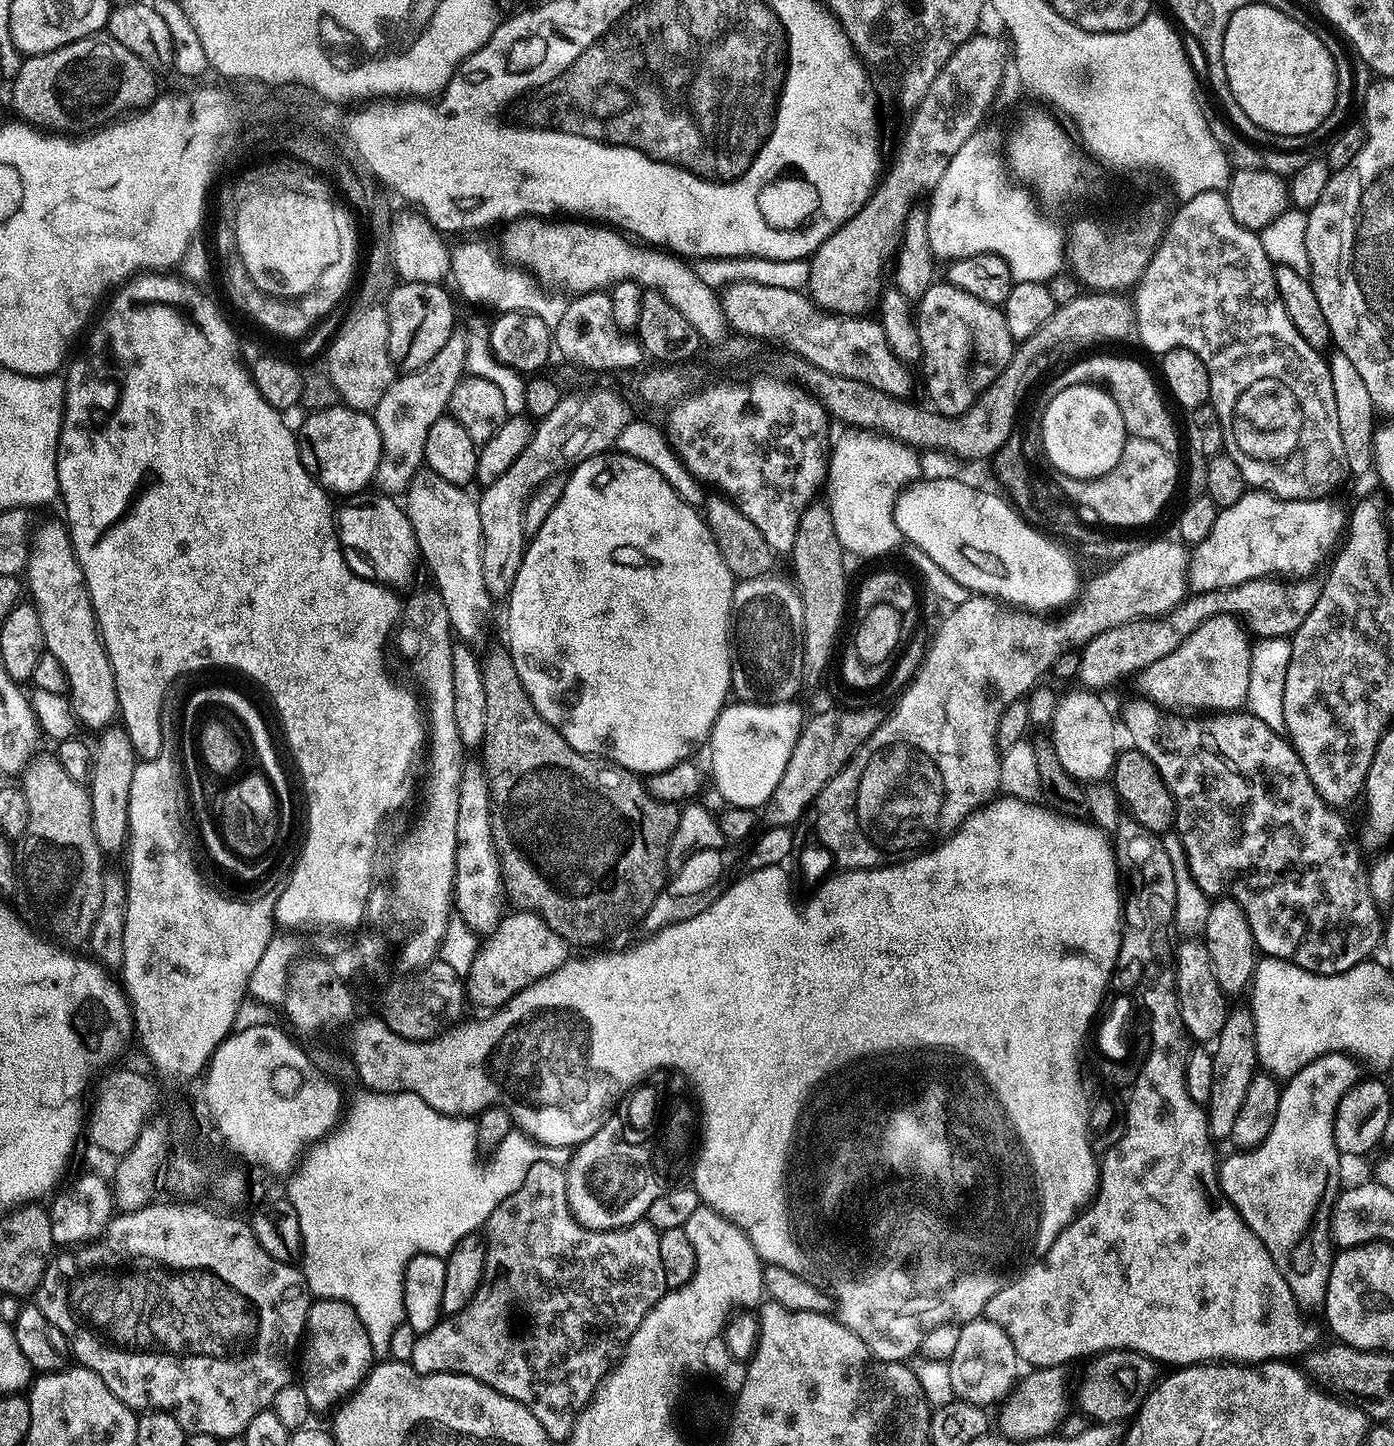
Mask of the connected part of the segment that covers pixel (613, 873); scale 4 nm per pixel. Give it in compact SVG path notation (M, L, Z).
M496 653L490 660L484 660L483 676L486 690L486 728L482 743L484 757L482 763L488 775L488 789L492 795L492 837L496 852L500 855L500 865L504 874L507 893L520 900L519 907L529 912L536 912L556 934L561 936L570 946L576 944L600 944L611 938L615 932L628 928L632 923L643 921L648 908L660 892L665 891L668 870L668 851L670 838L674 838L674 830L678 830L680 808L675 804L660 800L652 793L651 787L644 784L639 775L624 768L621 764L611 763L603 758L588 756L584 752L574 750L566 738L532 704L532 699L526 694L522 682L518 678L518 670L512 664L511 655Z

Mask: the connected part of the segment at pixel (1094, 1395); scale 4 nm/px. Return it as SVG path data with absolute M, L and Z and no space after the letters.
M1113 1348L1111 1352L1099 1353L1089 1364L1092 1365L1085 1370L1080 1385L1074 1388L1075 1407L1089 1421L1098 1424L1116 1426L1119 1425L1119 1420L1131 1421L1158 1379L1157 1365L1148 1356L1125 1348Z

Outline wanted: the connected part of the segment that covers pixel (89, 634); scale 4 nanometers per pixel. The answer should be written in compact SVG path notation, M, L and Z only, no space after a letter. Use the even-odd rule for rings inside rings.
M63 523L48 524L31 539L26 588L32 591L31 603L41 620L42 638L47 652L58 658L66 676L68 701L81 725L103 730L117 719L116 683L110 658L96 627L96 615L88 587L72 545L72 534Z

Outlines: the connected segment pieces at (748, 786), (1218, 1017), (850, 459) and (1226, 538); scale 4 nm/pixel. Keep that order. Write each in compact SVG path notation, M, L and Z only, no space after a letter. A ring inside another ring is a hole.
M755 702L729 703L721 708L712 727L710 745L712 744L712 776L714 786L722 790L722 798L733 808L763 809L772 799L778 781L782 779L782 770L790 762L790 754L800 737L804 717L800 714L799 703L758 704Z
M1186 938L1176 952L1176 991L1179 1012L1189 1037L1196 1042L1208 1044L1220 1035L1222 1026L1229 1016L1230 1008L1226 1006L1228 998L1218 986L1214 976L1213 963L1203 941L1198 938Z
M848 430L845 436L840 436L830 448L830 455L828 456L828 467L826 471L826 488L828 486L829 496L826 497L826 503L831 510L832 517L834 518L834 534L838 534L838 542L845 553L856 556L884 556L887 552L895 550L899 544L902 544L902 537L898 526L895 522L895 510L897 508L897 500L909 484L921 479L920 472L920 457L917 449L911 448L908 444L903 444L900 440L891 440L889 436L881 436L874 432L865 432L863 430Z
M1249 490L1234 506L1221 508L1214 518L1214 527L1201 544L1195 545L1190 558L1189 579L1196 592L1222 590L1264 577L1308 578L1315 568L1337 551L1346 532L1346 512L1329 498L1283 500L1263 490Z

